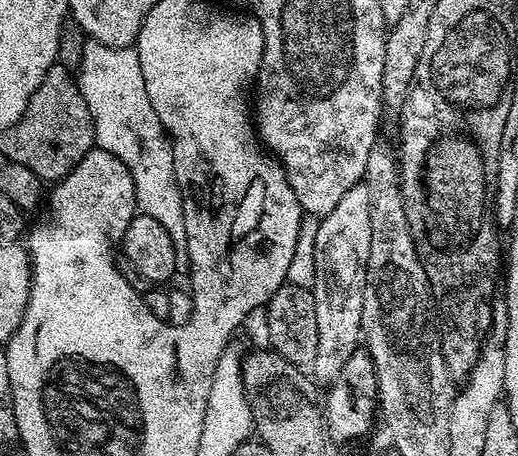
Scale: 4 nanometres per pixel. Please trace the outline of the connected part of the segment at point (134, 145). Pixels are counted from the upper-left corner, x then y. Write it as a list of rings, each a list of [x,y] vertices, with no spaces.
[[[88,40],[85,56],[77,71],[77,81],[95,122],[95,146],[109,151],[125,164],[133,180],[135,206],[142,213],[153,216],[153,220],[165,228],[167,238],[173,240],[176,271],[190,271],[183,197],[173,168],[171,139],[157,116],[153,94],[145,84],[145,76],[141,76],[138,49]]]

